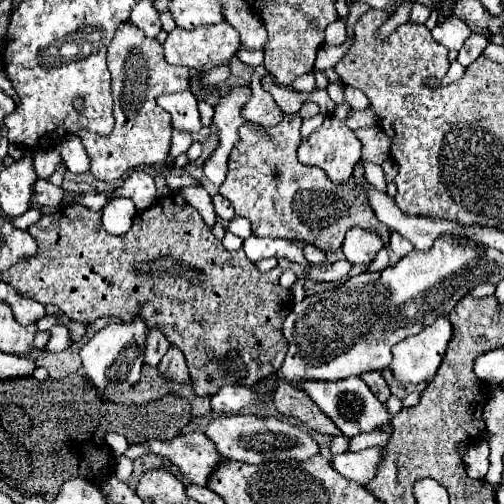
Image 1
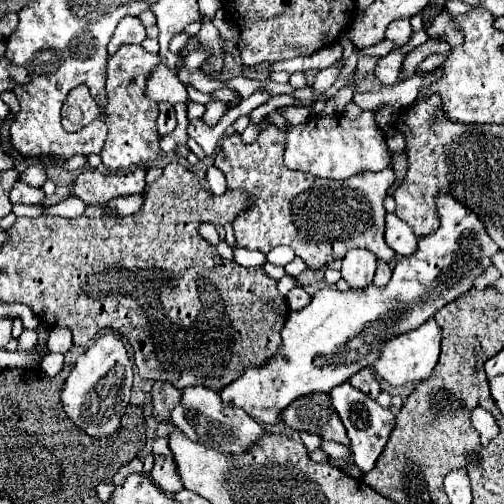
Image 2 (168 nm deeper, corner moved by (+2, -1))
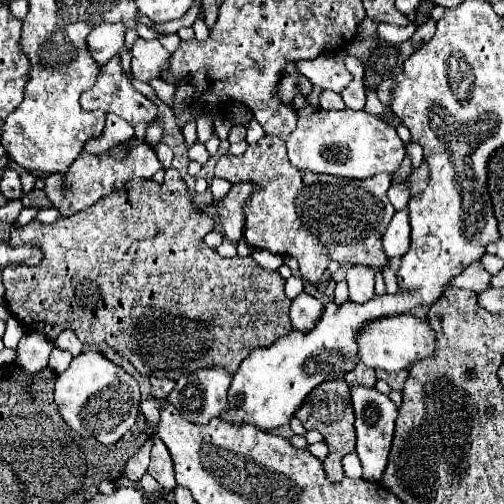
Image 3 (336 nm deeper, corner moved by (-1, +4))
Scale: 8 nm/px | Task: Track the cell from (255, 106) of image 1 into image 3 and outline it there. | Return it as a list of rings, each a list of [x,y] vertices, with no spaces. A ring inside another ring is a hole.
[[[321,55],[313,61],[299,61],[297,67],[315,87],[335,93],[341,93],[353,81],[353,75],[347,71],[341,55]]]

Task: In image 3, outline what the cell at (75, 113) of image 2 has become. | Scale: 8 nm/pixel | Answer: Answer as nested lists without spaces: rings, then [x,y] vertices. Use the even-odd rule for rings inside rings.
[[[113,55],[113,59],[101,67],[93,89],[81,95],[81,107],[86,111],[101,109],[105,113],[115,113],[131,125],[139,121],[153,121],[157,107],[133,89],[119,63],[119,55]]]

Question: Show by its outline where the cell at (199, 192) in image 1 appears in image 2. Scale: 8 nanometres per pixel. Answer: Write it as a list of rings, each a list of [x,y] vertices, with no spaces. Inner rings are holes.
[[[202,222],[202,224],[198,226],[198,232],[200,232],[200,236],[202,236],[204,240],[208,240],[212,246],[216,246],[218,240],[220,240],[220,236],[218,236],[214,224],[210,224],[210,222]]]

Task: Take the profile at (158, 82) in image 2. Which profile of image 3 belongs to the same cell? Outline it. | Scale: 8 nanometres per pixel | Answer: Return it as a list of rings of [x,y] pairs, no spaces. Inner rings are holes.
[[[137,39],[131,49],[133,77],[143,83],[149,83],[151,79],[161,79],[161,71],[167,67],[169,55],[171,53],[165,51],[165,47],[157,39]]]

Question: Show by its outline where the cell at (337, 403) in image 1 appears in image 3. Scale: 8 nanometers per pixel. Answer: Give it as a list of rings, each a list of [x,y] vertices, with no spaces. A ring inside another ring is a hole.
[[[357,385],[351,387],[351,399],[353,399],[353,407],[355,407],[357,455],[359,455],[361,465],[363,465],[363,479],[369,483],[379,483],[381,475],[387,467],[387,457],[391,451],[397,407],[387,395],[375,391],[375,389],[365,389],[365,387],[357,387]]]

